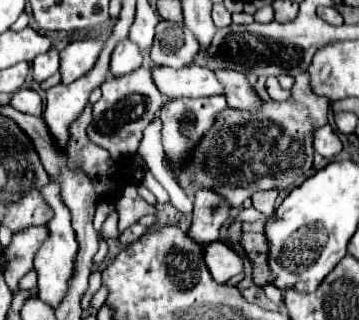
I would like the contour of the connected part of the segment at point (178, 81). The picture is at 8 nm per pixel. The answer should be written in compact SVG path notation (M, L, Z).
M196 64L182 70L156 66L152 68L152 80L168 100L222 94L222 84L216 80L216 74Z

